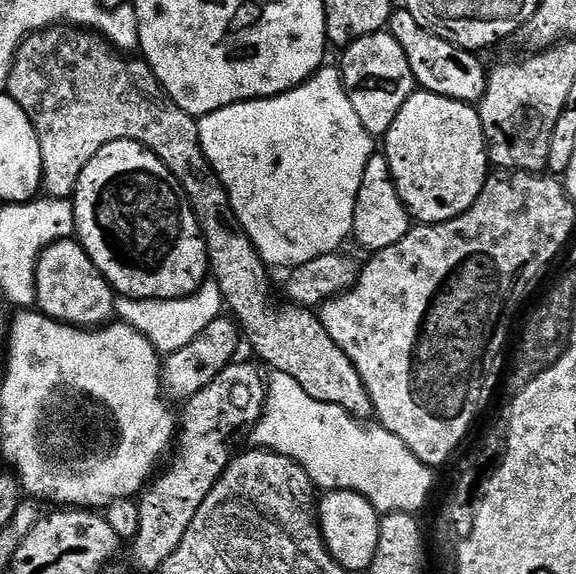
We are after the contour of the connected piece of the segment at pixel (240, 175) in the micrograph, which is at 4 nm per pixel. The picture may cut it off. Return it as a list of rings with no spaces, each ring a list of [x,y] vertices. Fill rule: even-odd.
[[[324,67],[306,81],[303,85],[282,93],[276,97],[262,97],[259,101],[239,101],[229,107],[221,107],[218,111],[220,133],[215,133],[211,141],[219,150],[208,152],[209,163],[215,169],[215,174],[227,189],[229,199],[239,222],[245,227],[251,241],[257,247],[261,259],[268,267],[280,265],[284,271],[297,265],[304,265],[326,253],[336,252],[343,240],[352,236],[353,215],[357,207],[357,191],[361,187],[361,175],[365,175],[365,167],[369,163],[373,152],[373,138],[365,131],[361,119],[357,119],[357,111],[353,111],[353,103],[349,103],[347,88],[343,82],[342,72],[338,68]]]

